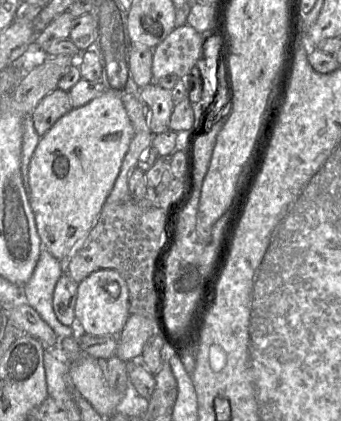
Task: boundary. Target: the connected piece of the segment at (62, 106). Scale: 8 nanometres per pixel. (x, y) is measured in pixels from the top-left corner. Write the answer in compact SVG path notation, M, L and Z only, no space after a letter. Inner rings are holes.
M56 88L37 104L32 120L36 132L41 137L45 135L55 122L73 109L69 91Z

